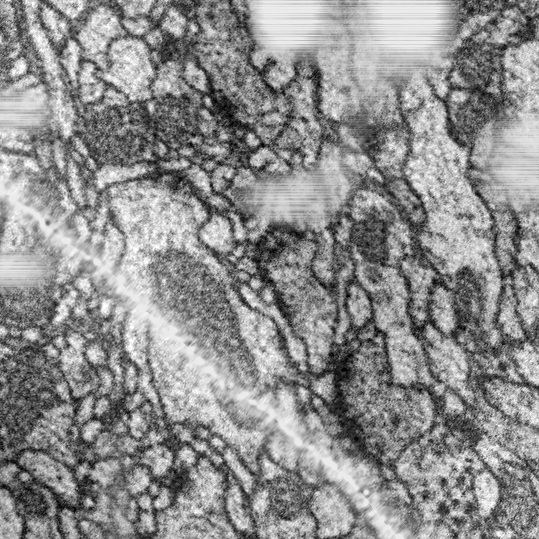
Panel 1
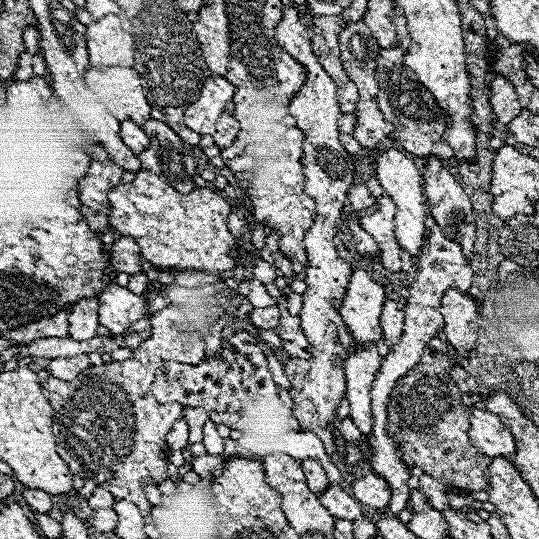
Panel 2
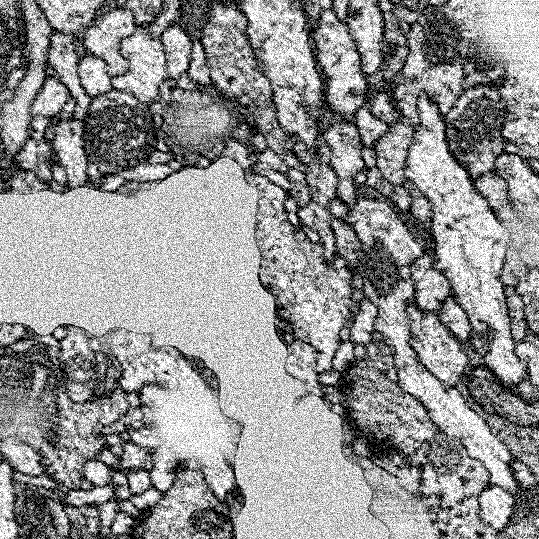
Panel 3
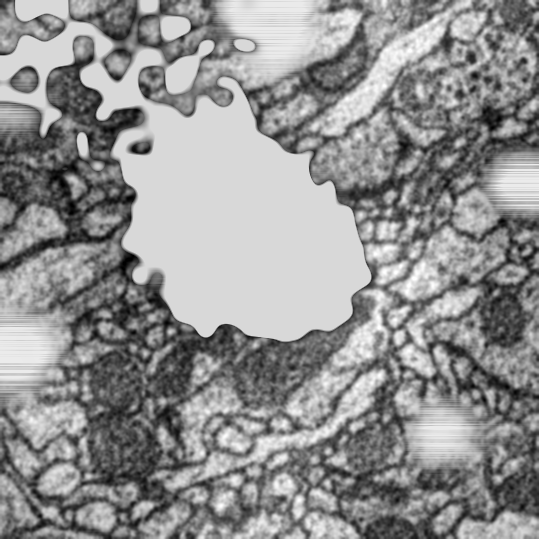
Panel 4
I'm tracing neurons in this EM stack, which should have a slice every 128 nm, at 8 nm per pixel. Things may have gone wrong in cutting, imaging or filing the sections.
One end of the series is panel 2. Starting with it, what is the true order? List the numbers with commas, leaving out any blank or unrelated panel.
2, 1, 3, 4

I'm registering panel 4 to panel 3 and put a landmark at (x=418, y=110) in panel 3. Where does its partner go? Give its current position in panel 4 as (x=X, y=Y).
(x=71, y=150)

